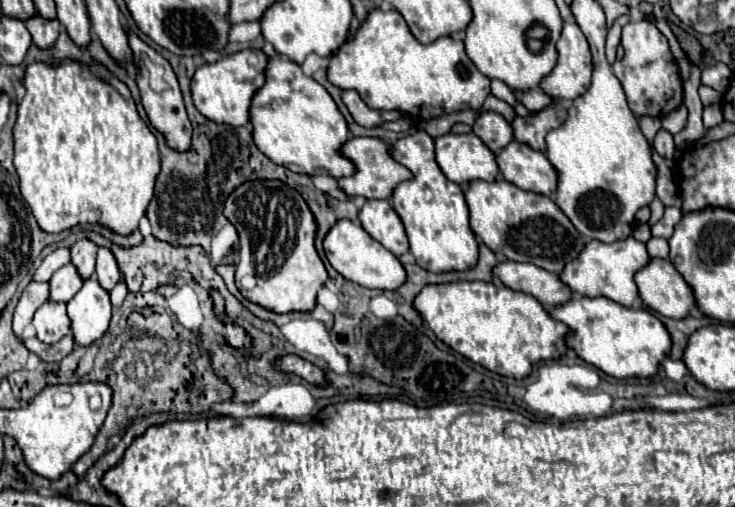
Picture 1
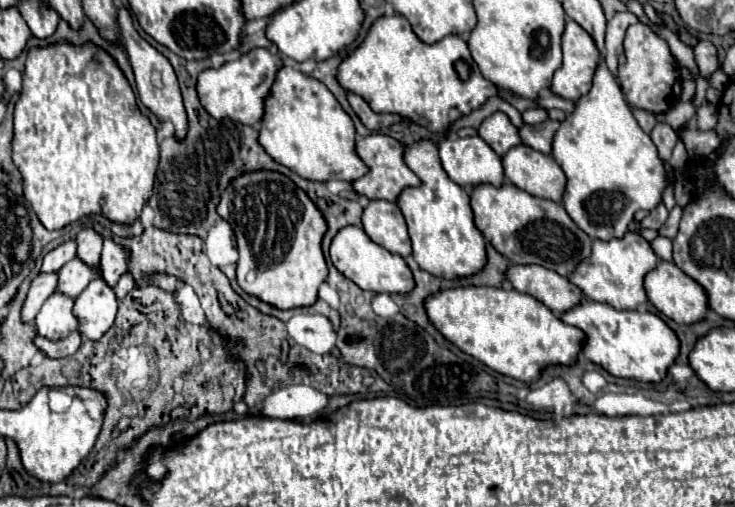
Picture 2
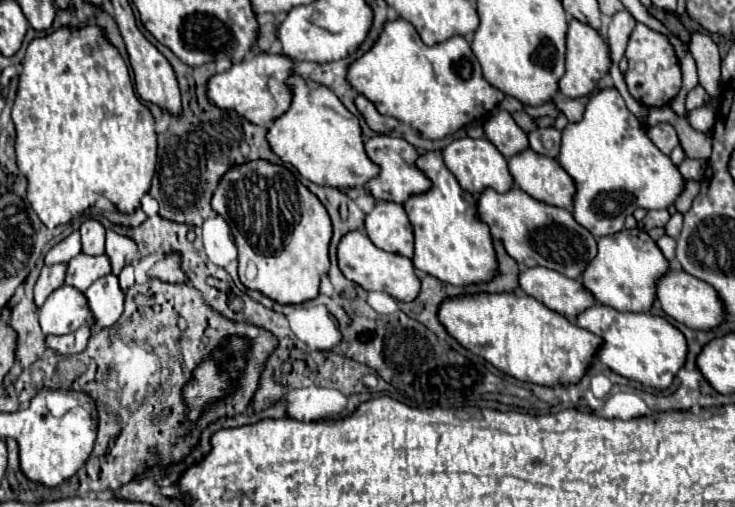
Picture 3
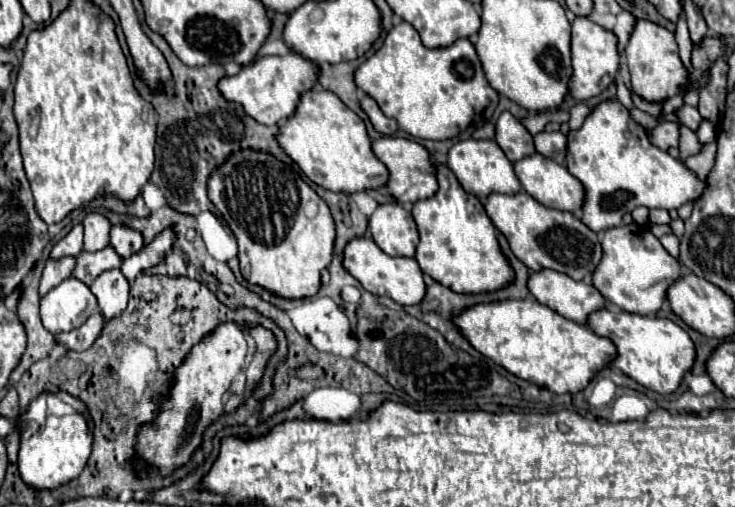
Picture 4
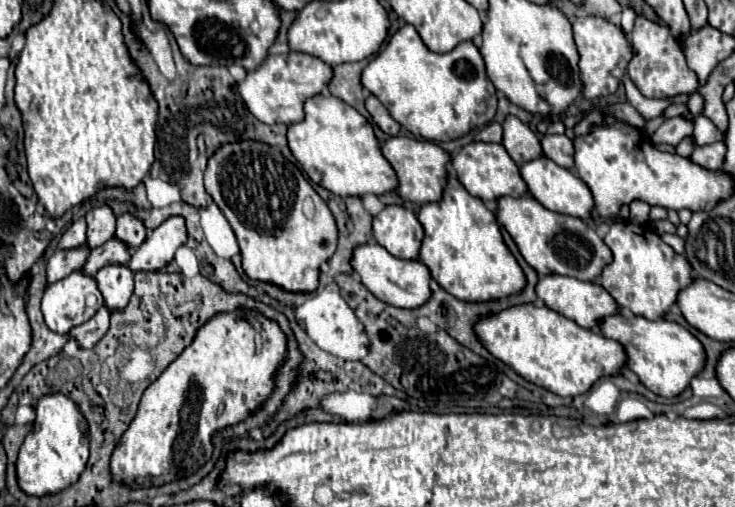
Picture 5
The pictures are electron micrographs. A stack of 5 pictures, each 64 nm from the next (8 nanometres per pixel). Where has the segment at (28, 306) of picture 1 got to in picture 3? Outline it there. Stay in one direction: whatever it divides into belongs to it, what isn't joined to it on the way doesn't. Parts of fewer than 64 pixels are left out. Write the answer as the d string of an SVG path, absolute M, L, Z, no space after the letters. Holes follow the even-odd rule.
M56 264L52 268L48 268L48 266L42 268L40 278L38 278L36 286L34 286L34 304L36 304L36 308L40 308L44 304L44 300L56 288L62 286L62 282L64 282L64 268L66 268L66 264Z

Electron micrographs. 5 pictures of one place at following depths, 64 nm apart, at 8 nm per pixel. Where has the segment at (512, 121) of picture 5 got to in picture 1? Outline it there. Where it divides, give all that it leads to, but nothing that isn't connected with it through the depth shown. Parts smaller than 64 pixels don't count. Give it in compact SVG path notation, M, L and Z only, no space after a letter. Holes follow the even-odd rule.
M480 112L480 116L476 118L472 132L496 154L500 152L508 142L514 140L512 136L512 128L508 128L508 122L496 114L496 112Z

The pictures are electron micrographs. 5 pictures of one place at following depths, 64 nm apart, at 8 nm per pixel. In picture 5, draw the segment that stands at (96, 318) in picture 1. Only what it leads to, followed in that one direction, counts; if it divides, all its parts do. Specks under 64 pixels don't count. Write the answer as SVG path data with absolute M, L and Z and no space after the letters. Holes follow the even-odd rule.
M108 266L96 274L96 284L102 292L104 306L110 312L122 310L132 296L134 274L128 272L126 266Z

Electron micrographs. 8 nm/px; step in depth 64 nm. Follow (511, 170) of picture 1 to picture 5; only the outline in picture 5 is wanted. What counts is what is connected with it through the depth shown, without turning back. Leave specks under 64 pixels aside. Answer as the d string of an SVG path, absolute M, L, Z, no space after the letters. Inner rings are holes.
M546 156L534 158L530 162L524 162L520 166L520 174L528 186L528 192L548 210L560 212L560 214L570 214L582 220L588 220L588 212L592 210L592 194L588 192L588 186L570 170L558 166L556 162L548 160Z

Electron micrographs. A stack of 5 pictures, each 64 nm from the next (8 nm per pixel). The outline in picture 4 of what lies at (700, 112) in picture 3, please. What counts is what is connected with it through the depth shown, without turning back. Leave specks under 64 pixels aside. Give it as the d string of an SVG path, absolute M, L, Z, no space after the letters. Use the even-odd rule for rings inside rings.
M684 104L684 108L682 108L680 112L676 112L676 114L678 114L680 122L682 122L682 124L686 124L690 130L696 130L696 128L700 126L700 122L704 120L696 108L686 106L686 104Z

